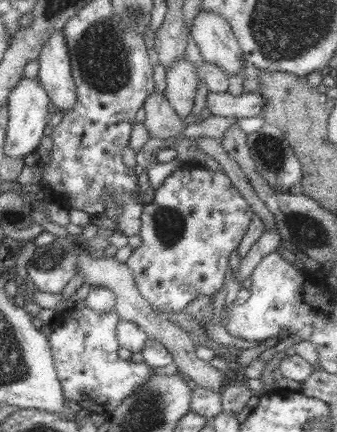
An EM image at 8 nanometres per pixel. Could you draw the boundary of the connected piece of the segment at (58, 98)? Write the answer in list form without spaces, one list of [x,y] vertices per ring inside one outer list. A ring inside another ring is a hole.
[[[61,30],[53,32],[42,45],[38,57],[37,80],[44,87],[56,110],[66,111],[77,101],[71,77],[70,59]]]

